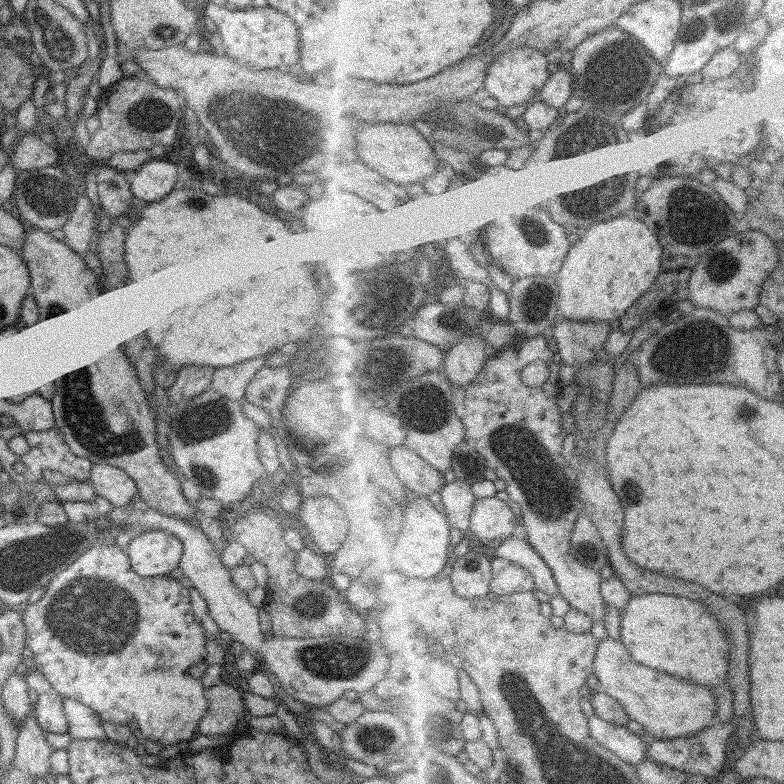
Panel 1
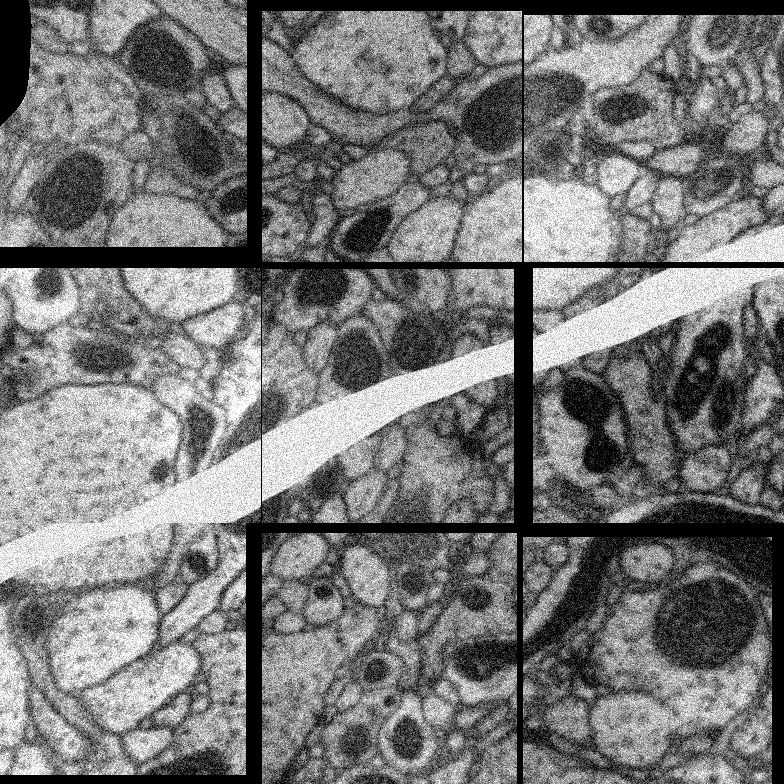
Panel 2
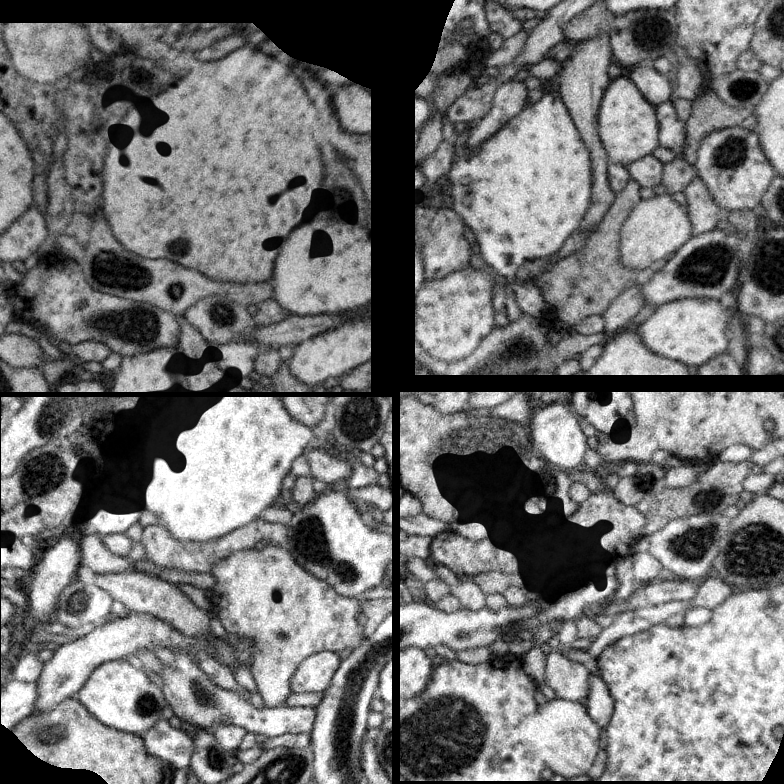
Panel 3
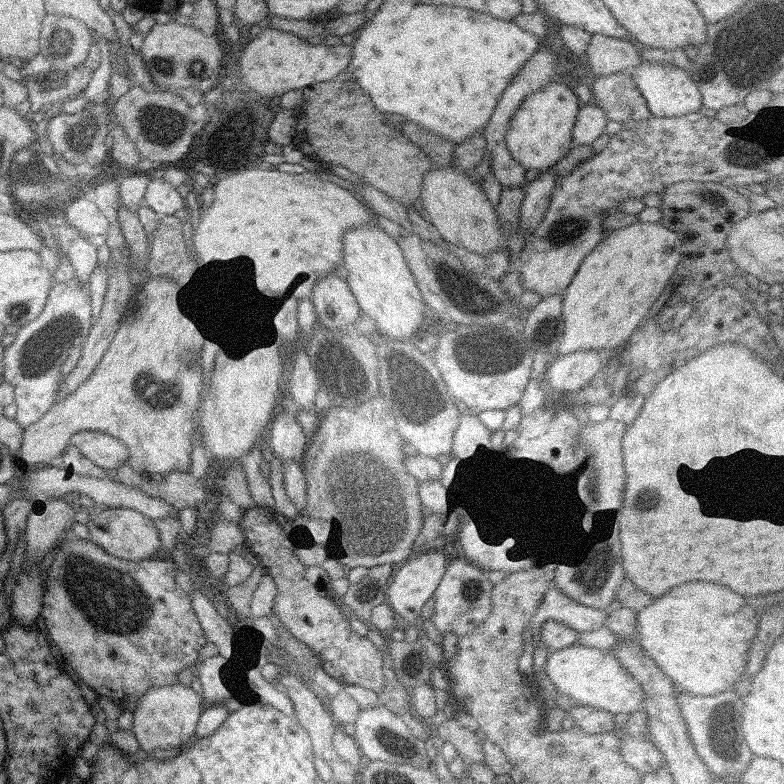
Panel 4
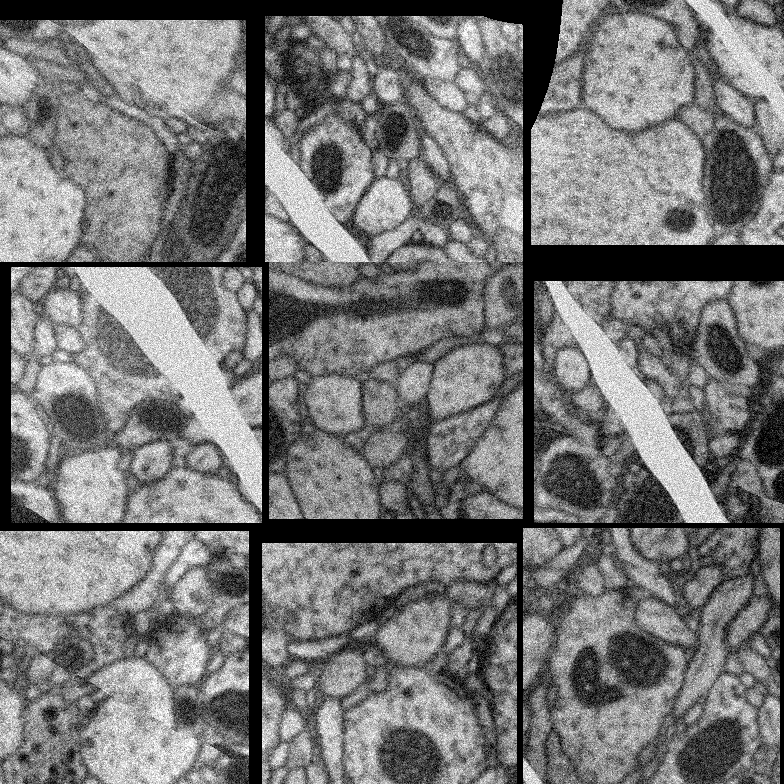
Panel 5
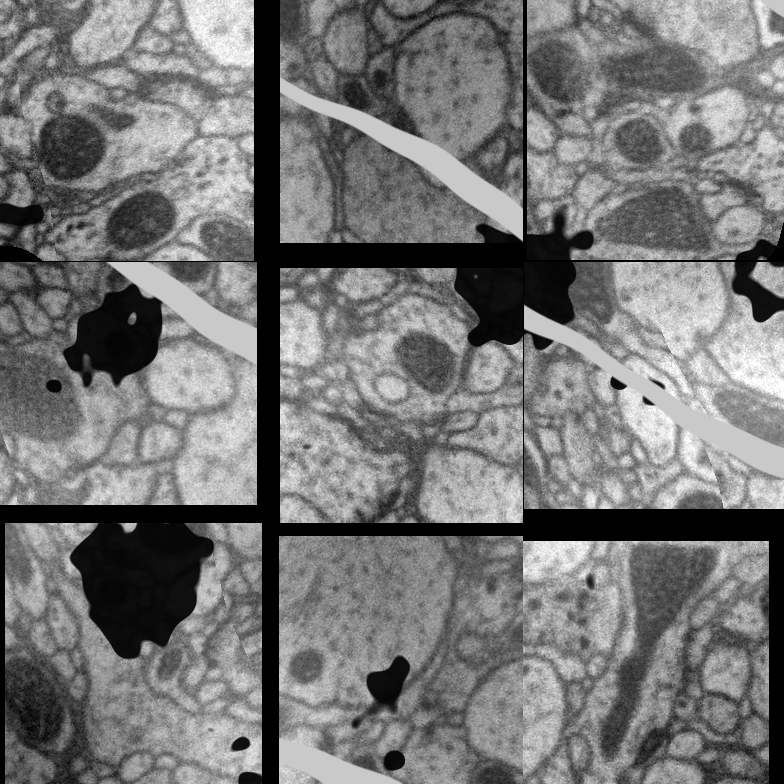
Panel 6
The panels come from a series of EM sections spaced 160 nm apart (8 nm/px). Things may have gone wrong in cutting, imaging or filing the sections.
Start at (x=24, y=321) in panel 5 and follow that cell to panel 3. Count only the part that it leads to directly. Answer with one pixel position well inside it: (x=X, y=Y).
(x=20, y=351)

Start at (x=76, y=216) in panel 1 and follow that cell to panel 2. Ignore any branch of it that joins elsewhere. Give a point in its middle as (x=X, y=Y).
(x=667, y=201)

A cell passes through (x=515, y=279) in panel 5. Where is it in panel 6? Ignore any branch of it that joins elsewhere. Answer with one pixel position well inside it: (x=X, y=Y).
(x=324, y=3)

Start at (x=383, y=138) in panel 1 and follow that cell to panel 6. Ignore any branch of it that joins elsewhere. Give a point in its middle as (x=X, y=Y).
(x=345, y=39)

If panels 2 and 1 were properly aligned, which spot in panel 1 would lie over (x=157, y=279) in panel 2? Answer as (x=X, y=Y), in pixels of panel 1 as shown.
(x=631, y=284)

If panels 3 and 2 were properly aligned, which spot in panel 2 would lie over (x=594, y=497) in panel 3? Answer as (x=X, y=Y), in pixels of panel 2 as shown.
(x=399, y=639)

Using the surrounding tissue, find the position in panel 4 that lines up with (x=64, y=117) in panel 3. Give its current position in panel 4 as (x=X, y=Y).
(x=701, y=291)

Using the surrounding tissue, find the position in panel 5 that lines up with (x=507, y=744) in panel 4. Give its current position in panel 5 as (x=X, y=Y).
(x=309, y=34)

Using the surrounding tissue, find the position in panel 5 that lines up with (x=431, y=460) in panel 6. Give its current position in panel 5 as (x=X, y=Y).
(x=499, y=772)

